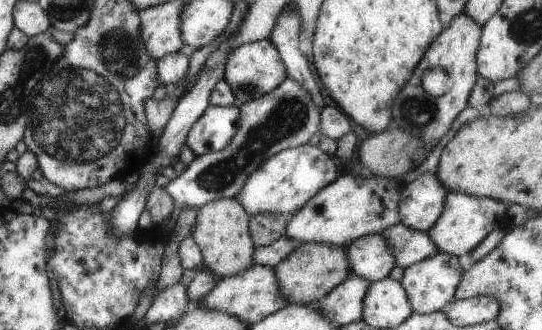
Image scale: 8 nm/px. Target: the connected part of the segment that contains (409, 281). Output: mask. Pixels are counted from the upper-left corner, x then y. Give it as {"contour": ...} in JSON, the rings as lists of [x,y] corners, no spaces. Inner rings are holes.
{"contour":[[[438,252],[433,257],[414,263],[404,271],[400,282],[406,291],[413,314],[432,314],[440,312],[448,303],[452,303],[456,289],[465,273],[459,257]]]}

